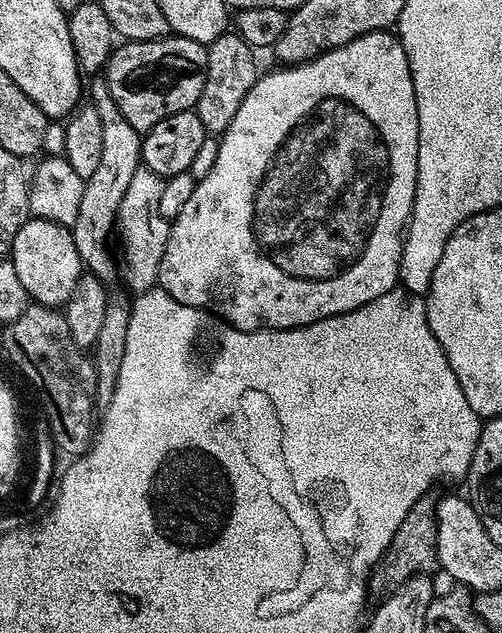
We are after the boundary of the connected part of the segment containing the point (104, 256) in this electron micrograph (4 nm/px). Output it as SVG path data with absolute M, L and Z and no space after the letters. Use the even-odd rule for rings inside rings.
M95 75L90 78L89 97L91 104L100 116L101 127L104 128L103 147L99 165L92 175L84 180L80 210L77 219L71 226L74 243L77 246L84 268L96 276L102 283L109 285L119 273L115 258L109 253L109 243L113 241L112 229L116 226L117 216L121 205L121 196L129 187L134 172L141 167L142 134L125 119L116 101L112 99L108 89L106 76Z

